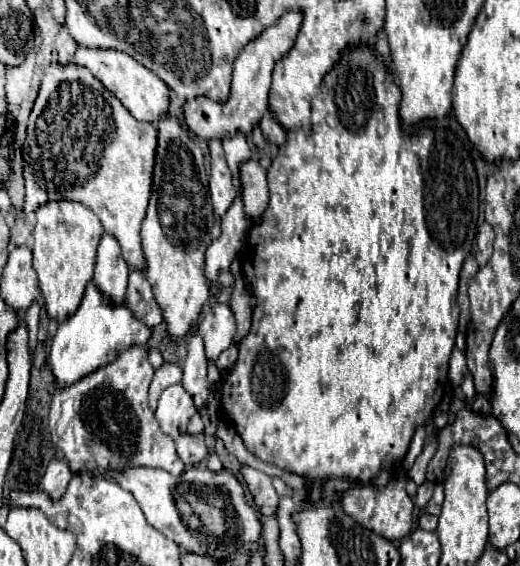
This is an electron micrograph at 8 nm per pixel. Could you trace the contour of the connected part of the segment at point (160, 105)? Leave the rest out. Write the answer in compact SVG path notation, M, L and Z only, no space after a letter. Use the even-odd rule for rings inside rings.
M77 46L75 52L75 64L85 66L91 70L91 74L109 90L113 92L119 102L131 112L133 118L143 120L143 122L157 122L167 114L169 108L169 88L163 80L159 80L151 70L147 70L141 62L131 58L125 52L117 50L93 50L93 48L83 48Z

